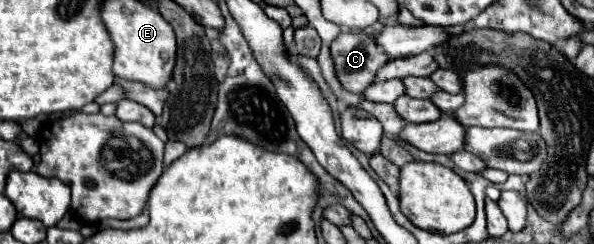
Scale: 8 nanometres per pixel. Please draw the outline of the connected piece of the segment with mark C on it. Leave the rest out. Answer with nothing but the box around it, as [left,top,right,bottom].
[331,31,389,93]

